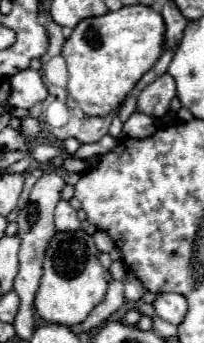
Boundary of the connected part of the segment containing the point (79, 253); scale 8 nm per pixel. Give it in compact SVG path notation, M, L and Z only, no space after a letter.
M85 230L55 234L45 252L43 270L41 286L35 296L35 310L47 324L81 324L107 294L105 268L99 262L99 250L93 236L89 236Z

